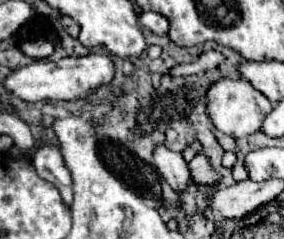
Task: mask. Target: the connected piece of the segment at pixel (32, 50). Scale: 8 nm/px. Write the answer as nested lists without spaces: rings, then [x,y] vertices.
[[[35,40],[35,42],[25,42],[21,50],[31,58],[49,58],[53,54],[53,44],[47,40]]]

